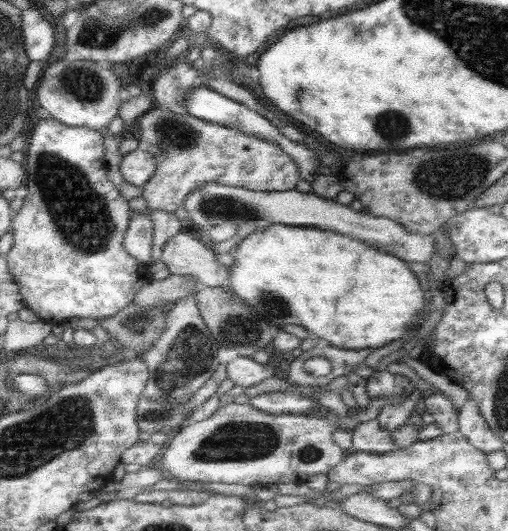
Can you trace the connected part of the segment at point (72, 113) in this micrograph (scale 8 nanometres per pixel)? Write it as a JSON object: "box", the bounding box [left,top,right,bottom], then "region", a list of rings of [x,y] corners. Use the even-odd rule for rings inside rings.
{"box":[35,60,124,131],"region":[[[60,60],[43,72],[35,88],[35,98],[37,104],[45,112],[49,112],[53,120],[65,126],[99,131],[107,128],[109,120],[117,115],[117,110],[124,99],[122,86],[122,78],[119,78],[113,70],[101,68],[95,62]]]}

